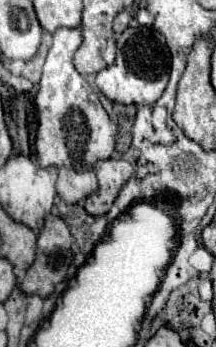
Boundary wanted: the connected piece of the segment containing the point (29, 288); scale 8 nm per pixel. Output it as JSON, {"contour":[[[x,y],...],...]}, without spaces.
{"contour":[[[47,215],[37,239],[37,257],[21,281],[21,291],[49,297],[57,283],[63,281],[71,263],[73,235],[67,223],[57,215]]]}

